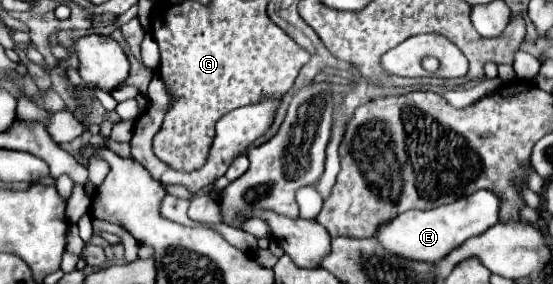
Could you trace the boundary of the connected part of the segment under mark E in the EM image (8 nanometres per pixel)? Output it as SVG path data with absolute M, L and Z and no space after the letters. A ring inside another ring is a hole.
M478 190L470 196L464 196L462 200L432 210L408 210L396 216L388 226L382 226L376 238L380 240L380 244L384 244L384 248L392 250L398 256L406 256L410 260L438 262L454 248L464 244L468 238L480 236L482 232L492 228L498 222L500 204L502 200L498 194L490 190Z

